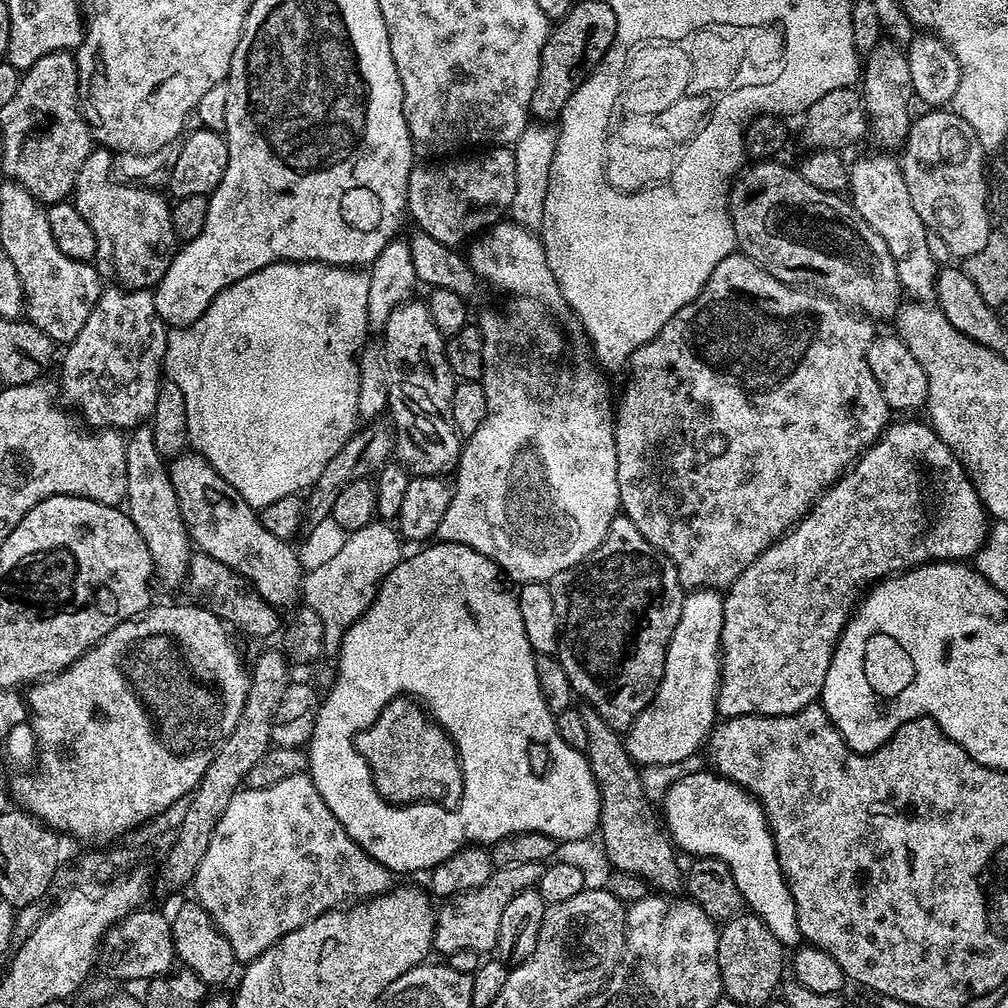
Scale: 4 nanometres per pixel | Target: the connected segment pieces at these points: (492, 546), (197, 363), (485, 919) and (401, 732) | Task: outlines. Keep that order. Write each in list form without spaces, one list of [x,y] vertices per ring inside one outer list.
[[[511,218],[501,219],[491,227],[485,228],[467,245],[466,259],[481,281],[501,288],[506,295],[512,296],[508,312],[484,312],[478,319],[482,334],[482,362],[484,363],[484,393],[486,394],[486,418],[474,434],[463,441],[460,463],[455,469],[454,487],[450,510],[442,518],[436,536],[450,544],[465,544],[476,552],[489,557],[509,581],[516,580],[517,585],[551,582],[558,574],[583,564],[595,553],[596,547],[606,538],[610,522],[621,511],[618,494],[618,466],[616,465],[616,434],[614,431],[614,412],[608,408],[608,388],[604,385],[605,373],[598,367],[587,343],[579,344],[564,333],[559,324],[560,315],[569,311],[568,303],[560,296],[560,287],[546,262],[546,250],[539,235],[531,228],[523,228]]]
[[[318,260],[277,262],[252,272],[222,290],[193,324],[187,324],[184,328],[173,327],[169,331],[162,368],[167,379],[174,381],[186,398],[187,443],[200,455],[205,456],[210,466],[214,466],[214,470],[218,470],[218,474],[222,474],[222,478],[226,478],[226,482],[230,482],[230,486],[234,486],[234,490],[238,490],[238,494],[242,494],[242,498],[246,498],[246,502],[253,508],[262,510],[267,504],[311,489],[322,470],[326,470],[326,462],[330,462],[330,458],[334,458],[334,454],[338,454],[338,450],[342,450],[342,446],[357,431],[360,406],[358,357],[365,347],[364,335],[369,335],[370,332],[366,314],[368,298],[370,278],[368,272],[359,267],[326,264]]]
[[[526,862],[522,866],[497,868],[482,886],[449,899],[445,903],[448,905],[444,909],[441,907],[436,913],[435,951],[447,954],[458,950],[474,950],[484,954],[487,953],[487,948],[495,949],[498,942],[498,926],[502,923],[502,914],[506,911],[506,906],[526,889],[536,888],[544,870],[544,864],[534,862]]]
[[[397,698],[392,700],[382,711],[378,714],[378,718],[369,728],[363,728],[356,735],[356,748],[362,754],[362,758],[367,762],[368,768],[372,772],[372,781],[378,790],[378,794],[383,800],[389,800],[391,804],[399,804],[401,806],[411,806],[421,802],[430,804],[438,804],[441,806],[455,806],[460,803],[460,795],[464,792],[464,769],[460,767],[460,757],[456,751],[456,743],[452,737],[432,719],[431,715],[415,699],[412,698]]]

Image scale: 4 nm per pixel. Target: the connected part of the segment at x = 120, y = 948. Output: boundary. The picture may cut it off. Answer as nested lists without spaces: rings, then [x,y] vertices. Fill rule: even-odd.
[[[134,910],[119,921],[107,933],[106,952],[112,972],[120,980],[141,980],[147,982],[156,976],[166,976],[177,963],[176,944],[172,940],[172,922],[160,912]]]

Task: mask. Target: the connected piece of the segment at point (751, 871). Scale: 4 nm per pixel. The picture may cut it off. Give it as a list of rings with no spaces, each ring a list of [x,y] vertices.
[[[712,770],[692,772],[685,775],[684,779],[674,781],[664,792],[662,801],[664,801],[662,820],[675,847],[681,853],[689,852],[689,857],[692,858],[713,856],[726,862],[734,874],[734,882],[738,882],[738,890],[742,890],[745,905],[764,920],[771,934],[774,934],[774,938],[785,949],[790,950],[792,947],[795,949],[802,940],[798,914],[788,883],[784,881],[784,871],[780,869],[780,863],[776,857],[776,843],[772,840],[772,829],[768,826],[768,819],[764,816],[760,803],[753,796],[749,796],[740,785]]]

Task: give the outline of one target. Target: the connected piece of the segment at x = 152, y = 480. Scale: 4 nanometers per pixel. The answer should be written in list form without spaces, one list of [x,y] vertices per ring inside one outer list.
[[[137,426],[131,429],[126,440],[128,457],[128,494],[127,511],[132,524],[144,537],[148,553],[152,559],[152,571],[155,579],[161,580],[168,588],[176,588],[188,580],[188,567],[194,553],[194,545],[188,535],[188,526],[184,523],[174,486],[168,477],[165,457],[156,449],[152,438],[152,429]]]

